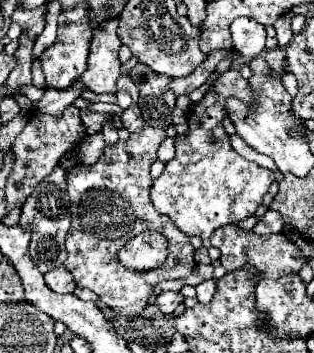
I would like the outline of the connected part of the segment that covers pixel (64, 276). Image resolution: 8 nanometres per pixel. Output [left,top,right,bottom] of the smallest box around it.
[44,266,76,294]

